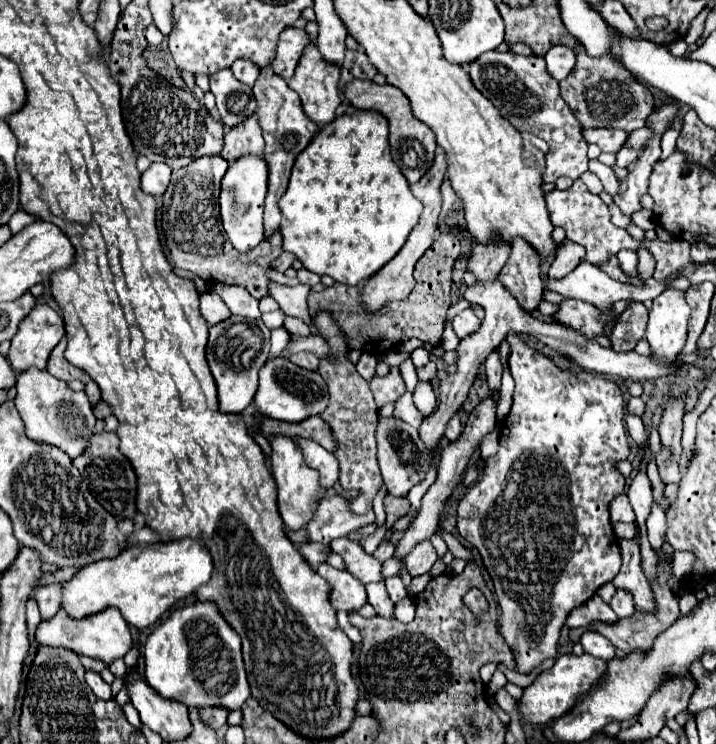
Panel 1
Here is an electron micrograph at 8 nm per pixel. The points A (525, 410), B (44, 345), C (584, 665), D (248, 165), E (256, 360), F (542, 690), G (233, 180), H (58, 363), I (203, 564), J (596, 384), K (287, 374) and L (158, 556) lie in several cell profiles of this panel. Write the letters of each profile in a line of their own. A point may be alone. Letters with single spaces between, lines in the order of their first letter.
A J
B
C F
D G
E
H
I L
K

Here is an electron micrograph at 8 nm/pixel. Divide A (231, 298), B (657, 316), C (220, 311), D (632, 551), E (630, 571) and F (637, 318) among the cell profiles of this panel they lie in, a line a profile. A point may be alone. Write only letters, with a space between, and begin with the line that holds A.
A
B
C
D E
F

